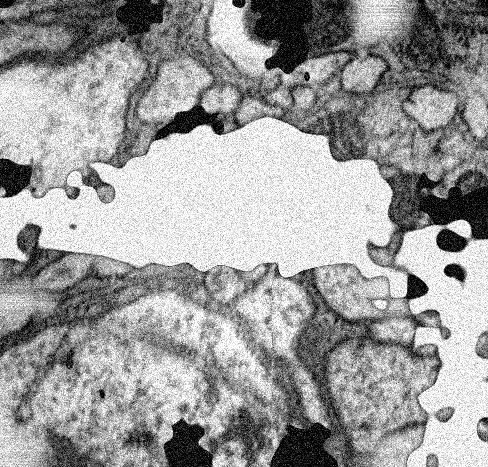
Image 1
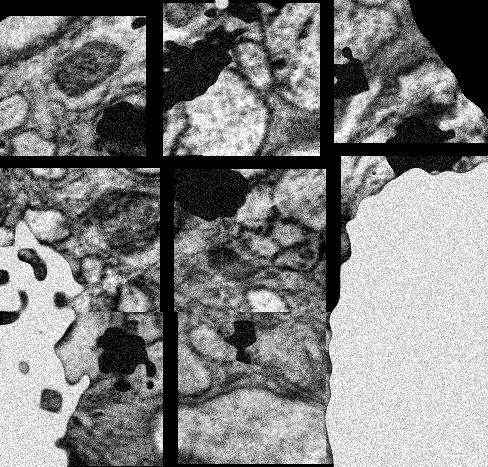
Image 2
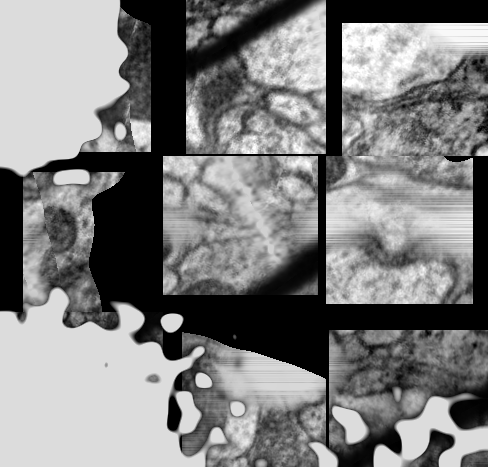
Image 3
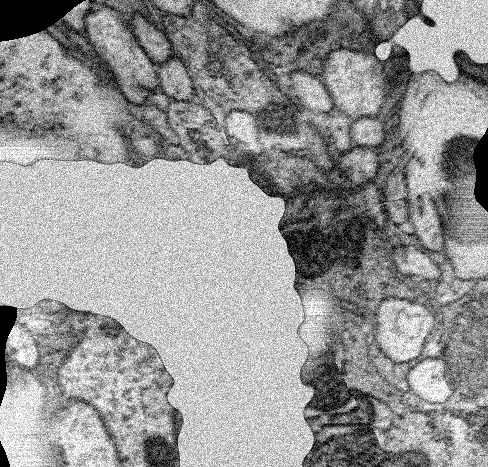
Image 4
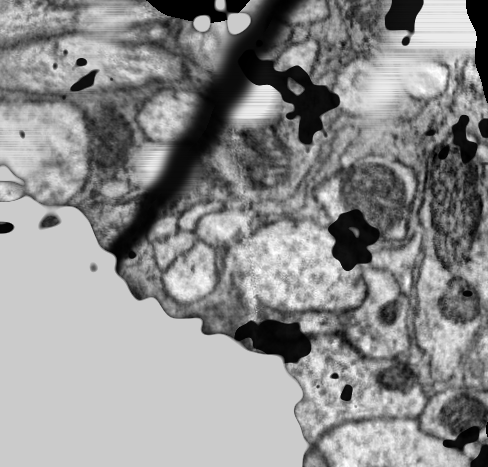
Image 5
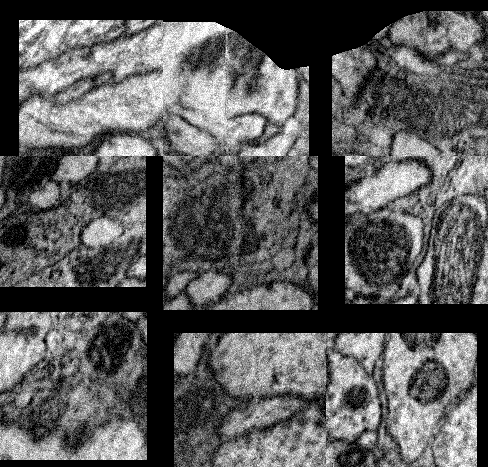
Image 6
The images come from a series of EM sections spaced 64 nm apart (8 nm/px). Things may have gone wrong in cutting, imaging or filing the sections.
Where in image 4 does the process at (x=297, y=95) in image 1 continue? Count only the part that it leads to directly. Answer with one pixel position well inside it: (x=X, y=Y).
(x=396, y=208)

